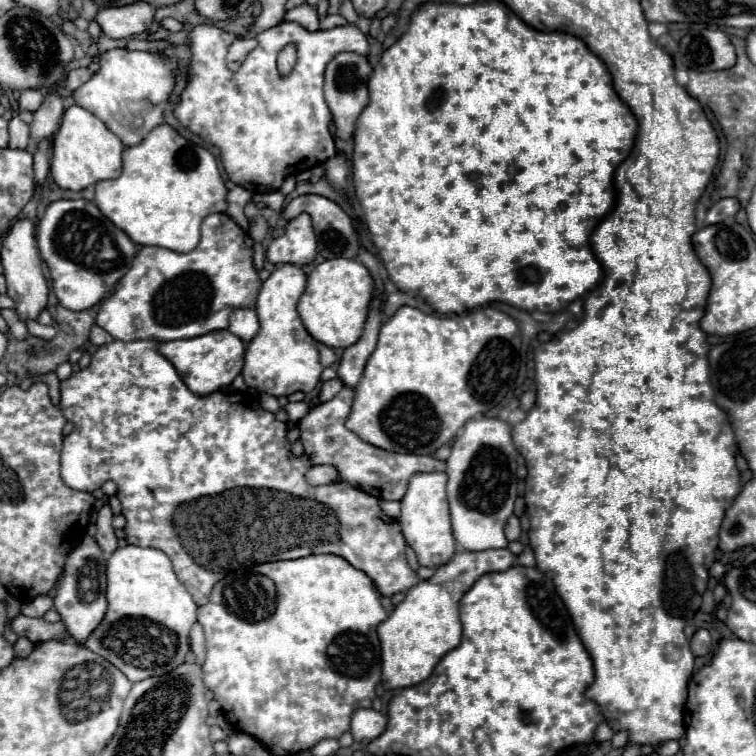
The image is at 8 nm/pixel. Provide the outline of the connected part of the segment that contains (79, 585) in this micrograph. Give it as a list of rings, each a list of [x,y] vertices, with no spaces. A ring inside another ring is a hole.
[[[85,537],[81,541],[81,545],[77,545],[77,549],[73,549],[73,553],[69,553],[69,557],[65,561],[65,569],[63,569],[63,579],[59,583],[59,591],[53,599],[55,609],[59,611],[65,627],[67,627],[67,633],[81,645],[99,627],[99,623],[103,621],[103,617],[107,613],[105,591],[107,591],[107,579],[105,579],[103,551],[99,549],[99,545],[95,543],[93,537]]]

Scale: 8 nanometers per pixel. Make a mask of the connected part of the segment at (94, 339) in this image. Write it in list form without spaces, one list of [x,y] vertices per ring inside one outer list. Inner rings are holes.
[[[95,325],[93,329],[91,329],[91,343],[93,345],[105,345],[105,343],[111,343],[113,341],[113,337],[105,331],[105,329],[101,329],[99,325]]]

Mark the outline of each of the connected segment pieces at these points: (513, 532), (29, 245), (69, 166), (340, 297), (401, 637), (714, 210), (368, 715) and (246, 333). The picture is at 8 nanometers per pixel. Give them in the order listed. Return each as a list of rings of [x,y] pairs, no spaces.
[[[515,515],[509,517],[507,525],[505,525],[505,535],[509,541],[517,541],[519,535],[521,535],[521,525],[519,525],[519,519]]]
[[[23,219],[17,221],[9,233],[3,237],[3,249],[1,249],[1,263],[3,263],[3,275],[7,279],[7,295],[17,303],[15,313],[23,323],[37,321],[39,313],[47,309],[49,303],[49,287],[41,271],[41,257],[33,235],[33,223]]]
[[[79,105],[69,107],[63,113],[61,127],[53,139],[53,159],[50,160],[50,175],[61,189],[81,191],[105,179],[117,179],[123,169],[123,143],[113,135],[101,119],[91,115]]]
[[[329,259],[321,265],[315,265],[307,275],[307,289],[297,303],[297,311],[309,335],[329,347],[349,347],[353,345],[363,331],[363,323],[367,319],[369,303],[373,297],[373,279],[365,265],[357,259]]]
[[[489,549],[479,553],[457,553],[449,563],[439,567],[427,581],[419,581],[407,591],[407,597],[395,611],[377,627],[381,641],[381,681],[385,689],[405,689],[425,681],[435,665],[461,643],[459,599],[473,587],[473,583],[493,571],[507,571],[517,557],[509,549]]]
[[[721,199],[721,201],[717,201],[717,203],[707,211],[705,223],[707,223],[707,225],[721,223],[723,219],[733,217],[733,215],[739,211],[739,207],[741,207],[741,205],[739,205],[737,199]]]
[[[357,709],[351,719],[351,733],[355,741],[365,743],[377,739],[387,727],[387,717],[375,709]]]
[[[237,307],[231,317],[229,317],[229,331],[235,333],[237,337],[241,337],[245,343],[251,341],[255,337],[259,329],[259,319],[255,309],[251,307]]]

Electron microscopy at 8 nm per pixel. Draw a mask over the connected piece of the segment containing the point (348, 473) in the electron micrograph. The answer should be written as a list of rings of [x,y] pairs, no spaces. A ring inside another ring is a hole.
[[[343,387],[331,401],[319,403],[313,407],[299,423],[301,431],[301,443],[305,447],[307,459],[313,465],[333,465],[339,471],[337,481],[347,483],[355,489],[361,489],[373,497],[389,499],[389,501],[401,501],[409,477],[413,473],[429,473],[429,471],[445,471],[445,461],[435,459],[433,455],[415,455],[415,453],[391,453],[385,449],[379,449],[375,445],[365,443],[355,433],[345,429],[345,419],[351,411],[355,391],[351,387]]]

